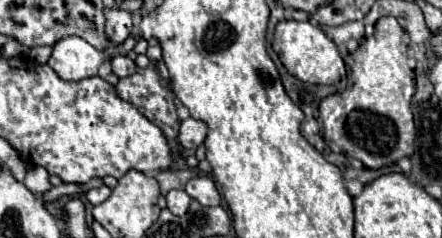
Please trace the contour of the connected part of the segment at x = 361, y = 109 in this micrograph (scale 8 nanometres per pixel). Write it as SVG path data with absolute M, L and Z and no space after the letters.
M382 17L374 26L364 27L358 49L350 53L343 46L338 47L348 71L348 86L344 93L334 93L322 99L320 103L320 121L324 139L336 143L342 153L358 159L368 169L380 169L396 163L402 157L410 157L415 151L414 142L417 131L410 99L416 91L416 51L412 49L412 40L408 32L394 17Z

